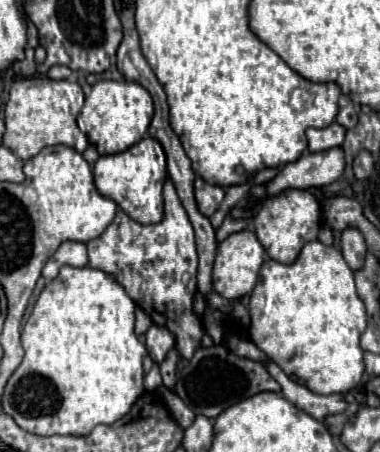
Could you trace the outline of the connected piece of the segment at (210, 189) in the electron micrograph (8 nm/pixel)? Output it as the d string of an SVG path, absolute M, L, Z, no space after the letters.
M196 177L194 181L194 195L196 195L196 203L198 203L198 209L204 217L210 217L218 205L222 203L224 199L224 189L218 187L218 185L210 185L206 181L202 181L200 177Z

